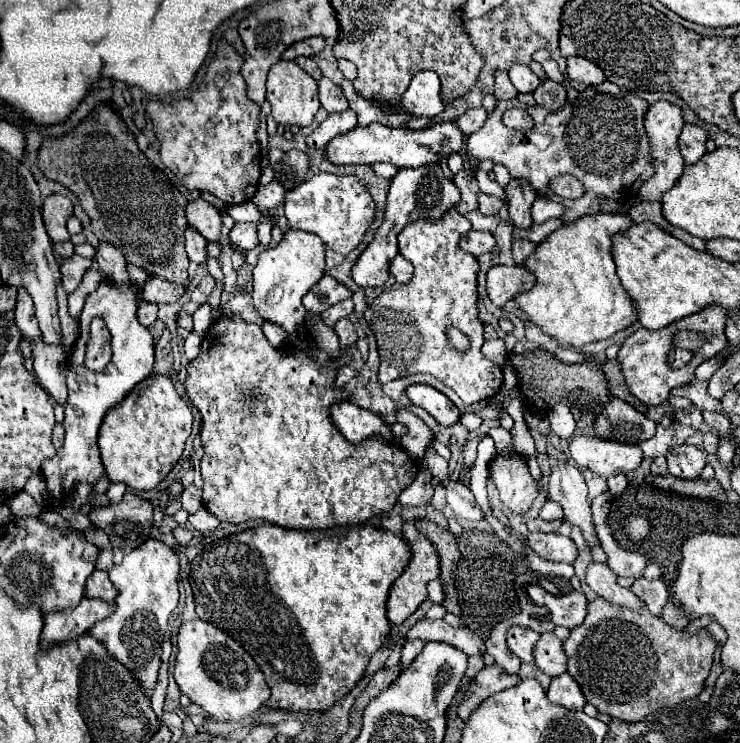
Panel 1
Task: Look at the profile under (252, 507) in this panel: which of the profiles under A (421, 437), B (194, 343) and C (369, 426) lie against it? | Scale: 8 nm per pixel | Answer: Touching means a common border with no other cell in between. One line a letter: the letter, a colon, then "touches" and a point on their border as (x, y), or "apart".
A: touches (408, 453)
B: touches (199, 350)
C: touches (346, 437)

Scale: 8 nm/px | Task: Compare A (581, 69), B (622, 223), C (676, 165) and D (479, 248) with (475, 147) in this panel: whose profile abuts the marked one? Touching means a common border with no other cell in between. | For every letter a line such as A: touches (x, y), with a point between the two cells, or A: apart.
A: touches (597, 83)
B: touches (579, 217)
C: touches (650, 151)
D: apart

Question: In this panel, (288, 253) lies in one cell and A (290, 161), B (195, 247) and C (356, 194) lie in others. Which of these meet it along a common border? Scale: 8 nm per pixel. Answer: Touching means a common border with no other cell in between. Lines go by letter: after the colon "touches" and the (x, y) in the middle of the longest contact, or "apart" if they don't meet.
A: apart
B: apart
C: touches (312, 232)

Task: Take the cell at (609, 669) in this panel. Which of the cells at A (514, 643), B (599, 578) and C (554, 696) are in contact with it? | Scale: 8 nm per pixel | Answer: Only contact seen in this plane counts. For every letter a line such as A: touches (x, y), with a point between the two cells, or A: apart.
A: apart
B: touches (620, 604)
C: touches (578, 684)

